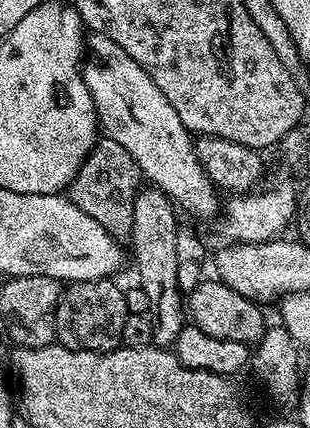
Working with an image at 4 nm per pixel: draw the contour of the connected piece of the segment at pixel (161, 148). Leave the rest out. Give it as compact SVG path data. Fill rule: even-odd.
M90 33L88 35L87 54L88 57L90 54L93 59L90 62L88 59L84 63L83 77L91 92L91 100L95 104L97 120L104 137L113 138L119 144L123 144L123 148L131 152L135 164L139 164L142 175L158 190L162 190L182 211L185 209L187 213L195 214L199 218L211 217L212 219L219 210L219 202L217 206L219 191L211 179L205 175L195 156L194 135L190 134L183 120L179 120L175 108L167 104L167 96L159 92L155 80L151 80L151 76L147 76L147 72L143 72L143 68L139 68L139 64L135 64L131 56L127 56L127 52L123 52L123 48L119 48L119 44L115 44L115 40L111 40L105 34Z

